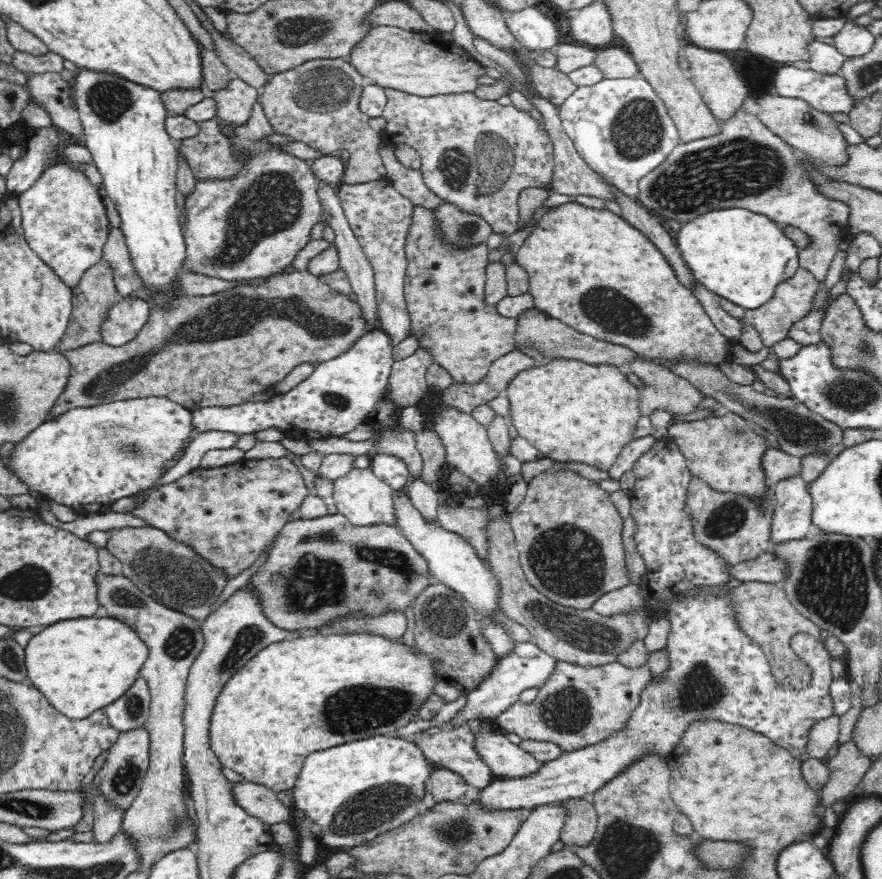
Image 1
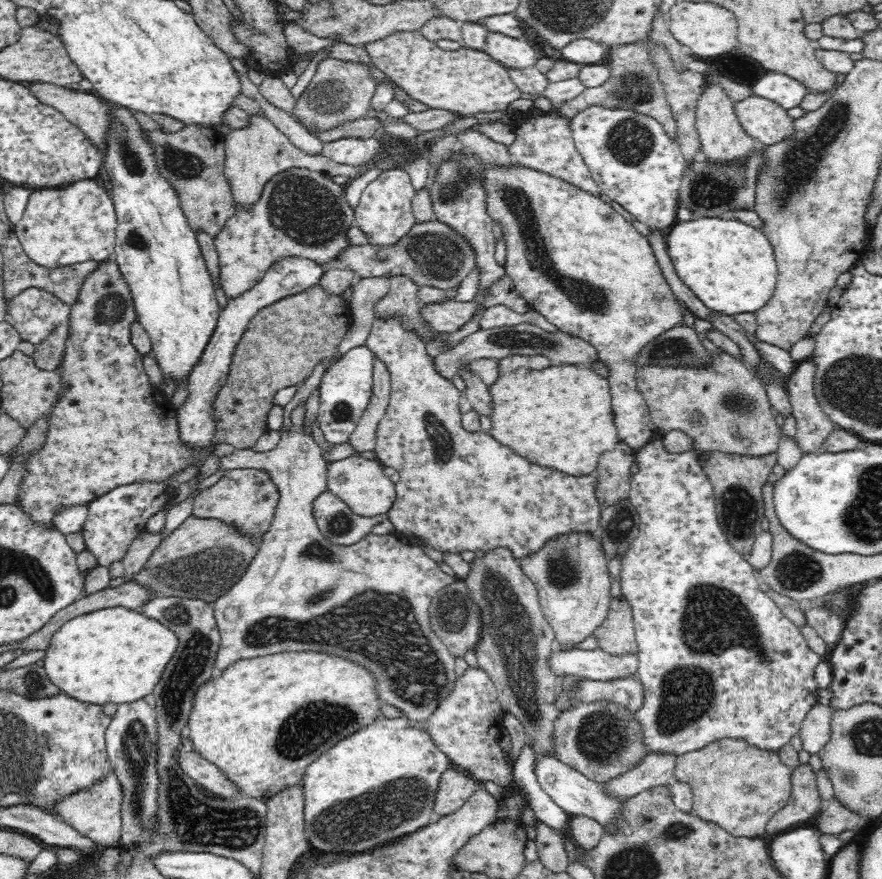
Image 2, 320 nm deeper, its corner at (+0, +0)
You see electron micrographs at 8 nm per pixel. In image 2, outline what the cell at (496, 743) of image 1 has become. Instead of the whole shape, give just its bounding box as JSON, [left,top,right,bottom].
[534,757,628,835]

